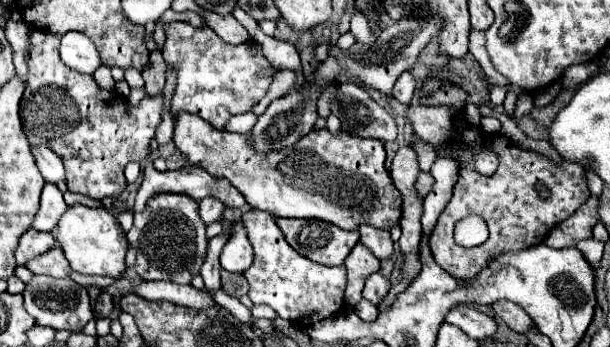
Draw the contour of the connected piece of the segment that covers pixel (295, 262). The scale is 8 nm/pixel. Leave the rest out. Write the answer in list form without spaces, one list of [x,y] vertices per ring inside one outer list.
[[[249,211],[243,217],[247,239],[255,249],[253,265],[243,273],[249,281],[249,299],[259,305],[265,303],[277,311],[281,319],[301,321],[301,327],[309,327],[321,319],[335,315],[343,307],[343,293],[347,285],[345,267],[325,267],[309,259],[303,259],[279,231],[275,219],[265,211]]]

